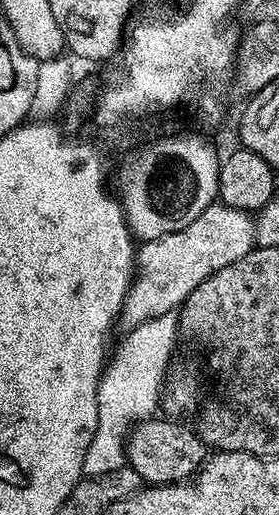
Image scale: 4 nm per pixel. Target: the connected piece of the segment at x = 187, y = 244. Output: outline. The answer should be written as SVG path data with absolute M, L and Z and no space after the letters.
M214 201L207 209L203 209L203 213L199 213L199 217L195 217L195 221L191 221L191 225L187 225L183 229L179 229L175 233L167 233L167 237L159 237L158 239L151 239L142 242L135 251L135 274L133 276L133 283L129 287L129 292L125 298L125 304L121 307L121 313L119 316L120 322L126 323L126 328L132 329L138 327L143 321L147 321L151 317L157 317L159 315L167 315L174 312L177 308L180 308L181 304L185 302L185 298L192 293L192 291L198 287L207 277L211 277L219 269L223 269L227 265L231 265L235 261L242 259L246 253L252 251L255 246L255 219L250 212L240 211L234 207L226 207L224 203L220 201Z

